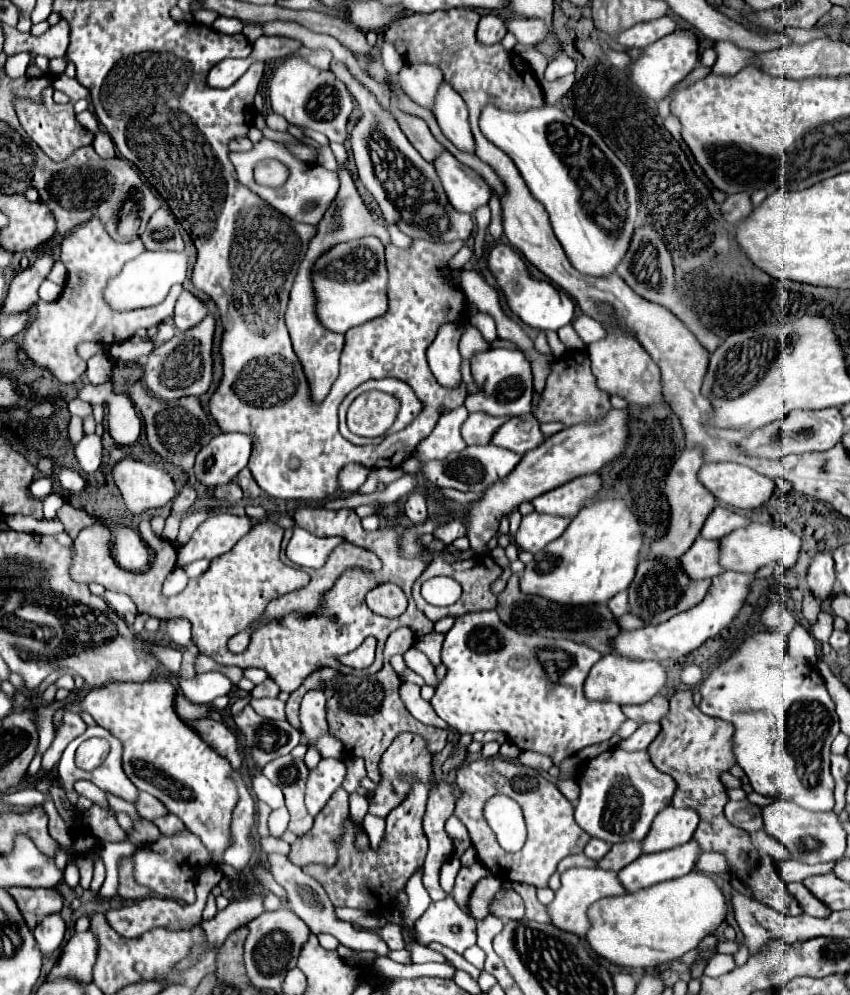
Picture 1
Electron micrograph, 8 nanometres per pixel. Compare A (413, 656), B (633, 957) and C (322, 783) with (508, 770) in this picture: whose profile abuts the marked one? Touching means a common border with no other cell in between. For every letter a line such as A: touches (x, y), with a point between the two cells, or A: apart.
A: apart
B: apart
C: apart

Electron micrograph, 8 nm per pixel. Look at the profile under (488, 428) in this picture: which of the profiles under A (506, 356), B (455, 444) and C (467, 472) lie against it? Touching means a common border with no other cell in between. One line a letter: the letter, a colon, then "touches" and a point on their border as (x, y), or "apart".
A: touches (491, 413)
B: touches (460, 431)
C: touches (478, 445)

